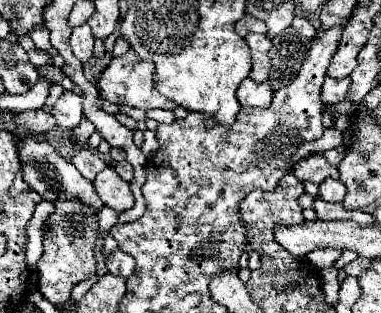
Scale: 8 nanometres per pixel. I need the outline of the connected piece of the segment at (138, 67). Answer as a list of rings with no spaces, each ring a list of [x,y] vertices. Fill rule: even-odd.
[[[130,49],[126,55],[122,57],[114,57],[108,67],[102,71],[96,87],[100,91],[98,99],[106,99],[110,103],[116,103],[116,105],[130,105],[130,107],[138,107],[138,109],[168,109],[168,111],[174,111],[174,101],[162,97],[156,89],[154,89],[154,83],[152,83],[152,75],[154,75],[154,63],[152,61],[146,61],[146,59],[140,59],[138,53],[134,53],[134,49]]]

